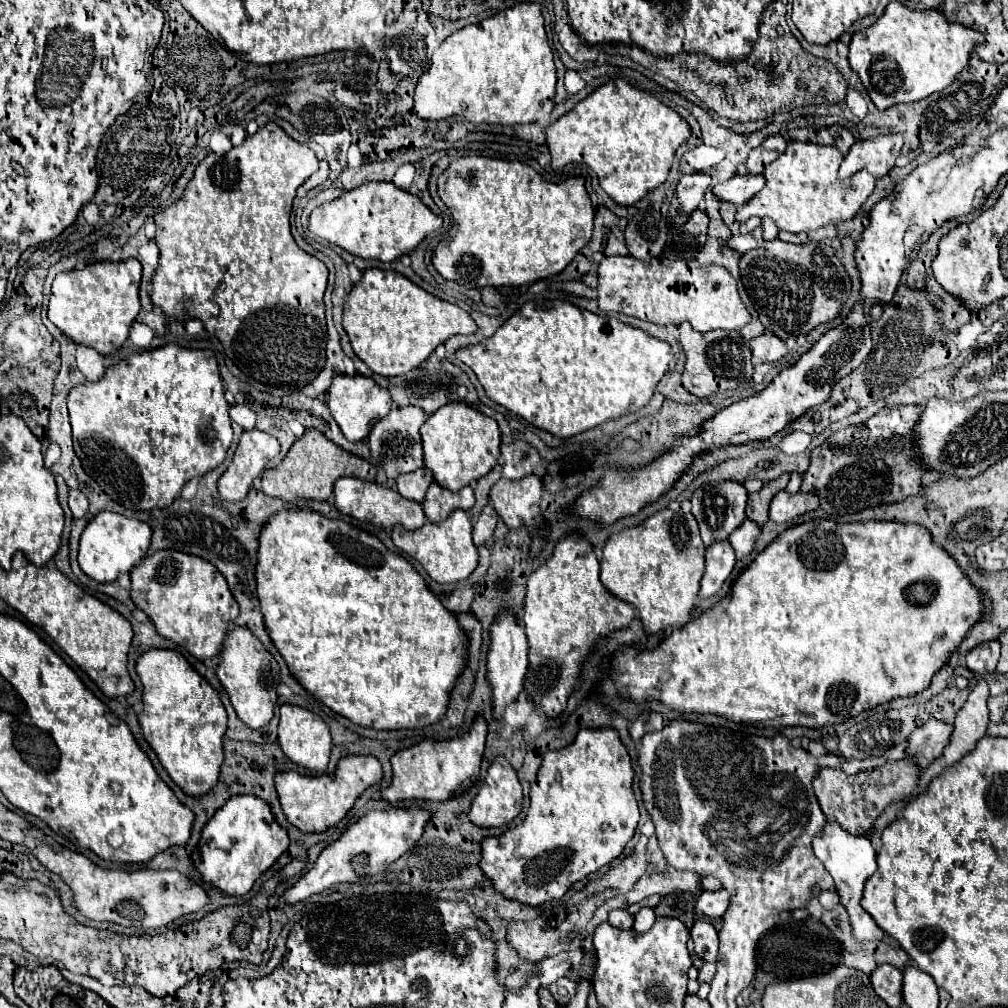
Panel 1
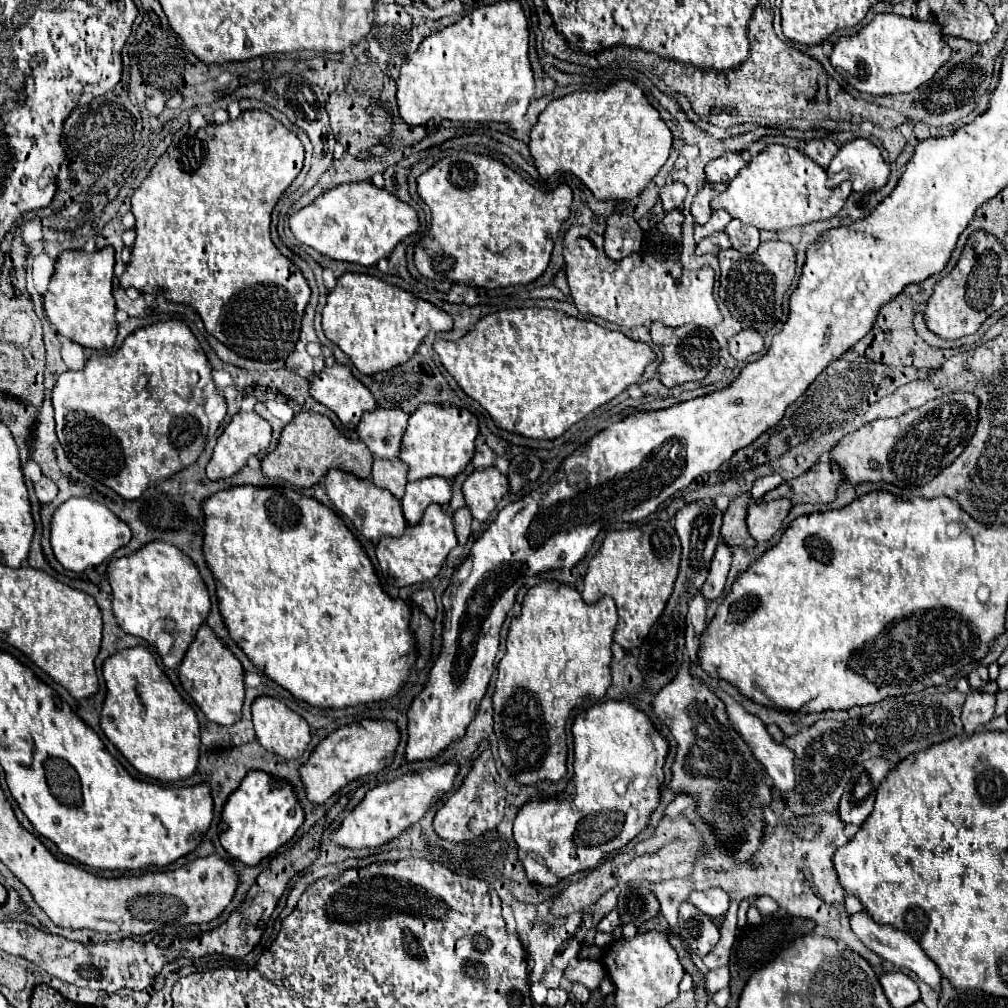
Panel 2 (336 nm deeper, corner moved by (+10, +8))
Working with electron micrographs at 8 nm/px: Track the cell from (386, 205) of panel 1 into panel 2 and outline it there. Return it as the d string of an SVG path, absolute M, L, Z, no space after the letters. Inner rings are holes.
M343 183L311 205L293 213L289 219L291 233L297 241L313 247L321 255L335 261L349 261L357 265L375 265L379 259L389 257L397 243L417 233L419 219L411 205L399 201L385 189L377 189L373 183Z

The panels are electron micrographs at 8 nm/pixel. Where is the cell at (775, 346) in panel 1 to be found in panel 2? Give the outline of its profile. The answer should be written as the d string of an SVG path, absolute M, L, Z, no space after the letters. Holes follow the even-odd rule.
M745 329L729 339L729 353L737 361L745 361L749 355L755 355L763 349L763 337L751 329Z

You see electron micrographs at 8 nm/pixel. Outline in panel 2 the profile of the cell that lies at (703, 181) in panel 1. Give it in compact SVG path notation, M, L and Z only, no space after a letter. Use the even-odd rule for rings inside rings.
M667 183L667 185L663 185L661 191L659 191L659 199L663 203L663 211L681 209L685 193L687 193L687 187L683 183Z

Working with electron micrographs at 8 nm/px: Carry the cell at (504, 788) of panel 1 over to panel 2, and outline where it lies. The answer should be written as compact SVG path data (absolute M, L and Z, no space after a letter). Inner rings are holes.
M483 751L481 757L473 763L469 775L463 779L463 785L437 809L437 815L433 819L435 833L449 843L463 843L487 831L493 831L503 819L505 795L507 791L497 775L491 751Z

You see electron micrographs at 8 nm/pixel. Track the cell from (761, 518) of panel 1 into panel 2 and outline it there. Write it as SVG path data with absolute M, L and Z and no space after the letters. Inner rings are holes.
M741 493L731 499L729 509L723 513L723 525L721 525L721 537L723 543L729 547L745 547L753 549L757 543L747 533L745 517L747 517L747 503L751 501L749 493Z

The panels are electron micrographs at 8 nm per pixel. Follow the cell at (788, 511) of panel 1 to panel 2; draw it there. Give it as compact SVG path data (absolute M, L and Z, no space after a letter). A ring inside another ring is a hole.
M777 499L777 501L759 501L747 509L747 529L749 535L757 543L767 543L773 539L773 535L781 529L789 509L791 501L787 499Z

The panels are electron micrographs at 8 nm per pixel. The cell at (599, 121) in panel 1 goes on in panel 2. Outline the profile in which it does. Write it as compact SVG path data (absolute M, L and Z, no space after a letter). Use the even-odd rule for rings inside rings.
M623 79L609 89L576 90L571 95L555 99L539 115L537 125L531 129L529 151L535 159L535 167L543 179L557 171L569 171L581 179L581 183L595 195L599 201L629 201L637 197L647 183L659 173L665 165L673 145L673 135L669 127L661 121L659 111L647 101L643 91Z

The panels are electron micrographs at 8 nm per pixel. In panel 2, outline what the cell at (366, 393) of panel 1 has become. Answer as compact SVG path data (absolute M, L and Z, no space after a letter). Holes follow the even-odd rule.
M331 365L323 367L315 379L311 381L311 395L321 405L329 407L339 421L355 429L361 421L361 415L367 411L375 411L375 399L371 391L353 377L347 365Z

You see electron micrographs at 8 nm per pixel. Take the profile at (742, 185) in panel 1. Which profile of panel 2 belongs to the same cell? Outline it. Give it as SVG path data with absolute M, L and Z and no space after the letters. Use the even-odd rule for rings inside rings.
M705 185L705 187L695 195L695 201L693 201L693 205L691 205L691 215L695 217L695 223L697 223L697 225L703 225L703 223L709 221L709 217L711 217L711 207L709 207L711 199L713 199L713 187L711 187L711 185Z

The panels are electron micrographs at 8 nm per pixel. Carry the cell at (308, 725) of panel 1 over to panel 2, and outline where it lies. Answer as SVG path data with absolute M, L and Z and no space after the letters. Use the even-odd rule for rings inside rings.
M257 697L251 705L257 741L285 759L303 755L311 741L307 721L273 697Z

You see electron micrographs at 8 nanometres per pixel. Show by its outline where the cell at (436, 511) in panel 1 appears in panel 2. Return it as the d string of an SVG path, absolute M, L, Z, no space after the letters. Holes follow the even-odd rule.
M427 477L421 481L407 483L405 495L401 499L401 509L405 515L405 521L409 525L415 525L427 505L447 505L451 499L451 485L443 477Z

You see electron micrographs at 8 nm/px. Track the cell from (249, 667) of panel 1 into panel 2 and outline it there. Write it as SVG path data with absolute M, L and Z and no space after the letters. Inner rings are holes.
M207 625L197 631L195 641L189 645L185 659L179 665L179 681L209 721L219 725L233 725L241 719L241 705L245 699L243 667L233 657L233 653L217 641L215 633L211 633Z

